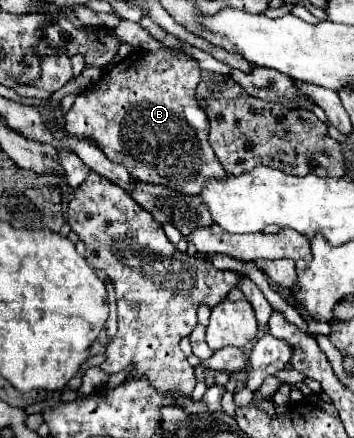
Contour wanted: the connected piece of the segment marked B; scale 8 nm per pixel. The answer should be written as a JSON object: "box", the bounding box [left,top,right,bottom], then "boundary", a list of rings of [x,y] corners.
{"box":[65,47,225,195],"boundary":[[[169,47],[135,51],[105,73],[97,85],[77,95],[65,115],[65,131],[91,137],[113,161],[129,169],[135,181],[165,185],[185,195],[199,195],[209,179],[223,181],[225,169],[209,145],[209,123],[195,99],[199,63]]]}

